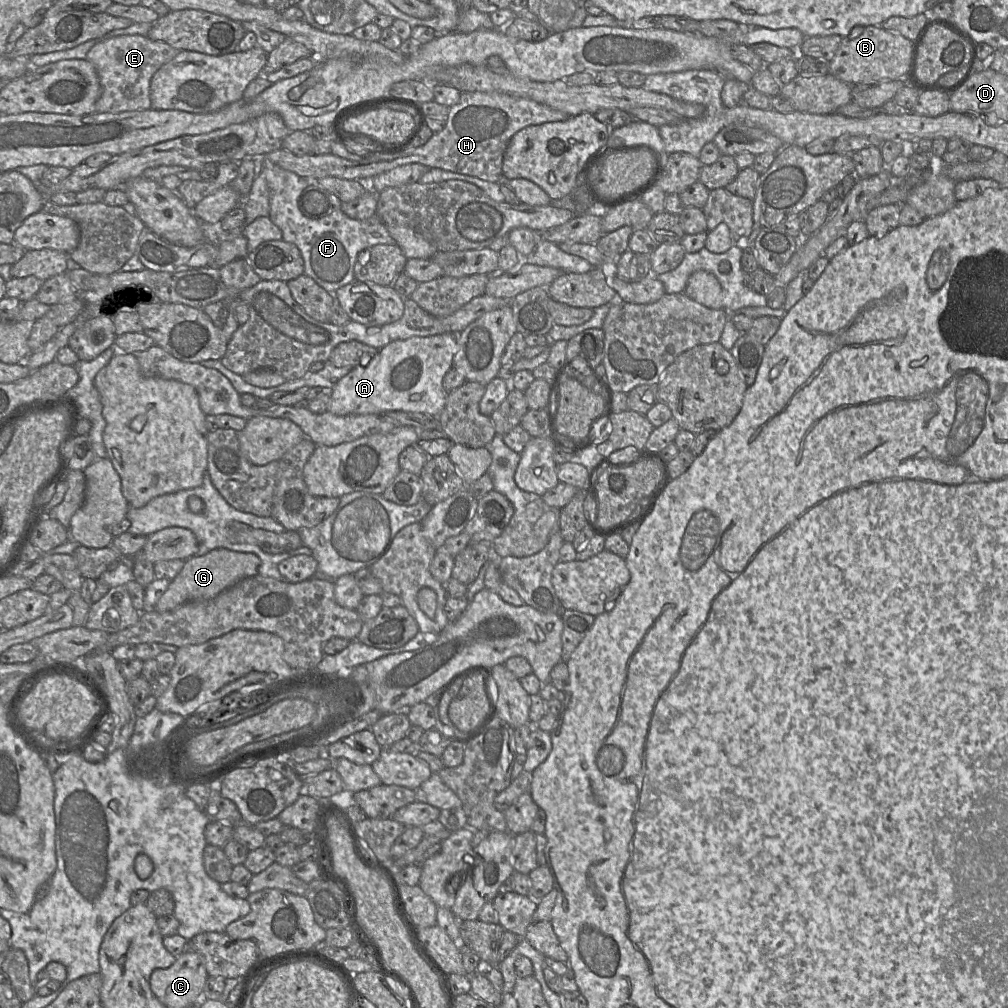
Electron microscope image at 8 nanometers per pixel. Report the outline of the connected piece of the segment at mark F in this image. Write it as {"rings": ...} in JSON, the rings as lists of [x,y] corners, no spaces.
{"rings":[[[265,158],[259,159],[259,174],[266,180],[270,200],[270,220],[281,230],[282,240],[293,243],[304,260],[304,274],[327,292],[334,292],[353,281],[358,253],[377,244],[395,244],[386,226],[374,215],[368,219],[349,218],[341,210],[317,219],[306,218],[299,210],[298,198],[312,180],[285,170]]]}

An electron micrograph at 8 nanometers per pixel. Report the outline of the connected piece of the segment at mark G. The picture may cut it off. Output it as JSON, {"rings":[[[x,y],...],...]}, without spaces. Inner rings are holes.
{"rings":[[[226,548],[211,550],[203,556],[192,556],[185,560],[182,570],[170,582],[153,609],[162,613],[187,602],[212,599],[240,580],[259,574],[260,564],[260,558],[254,553],[243,553]]]}

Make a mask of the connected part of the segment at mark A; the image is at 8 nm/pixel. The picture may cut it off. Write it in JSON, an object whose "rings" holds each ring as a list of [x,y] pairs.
{"rings":[[[458,334],[414,336],[393,341],[373,356],[366,366],[356,365],[332,388],[329,411],[338,416],[383,415],[388,411],[420,412],[438,417],[446,403],[445,374],[453,367]]]}

